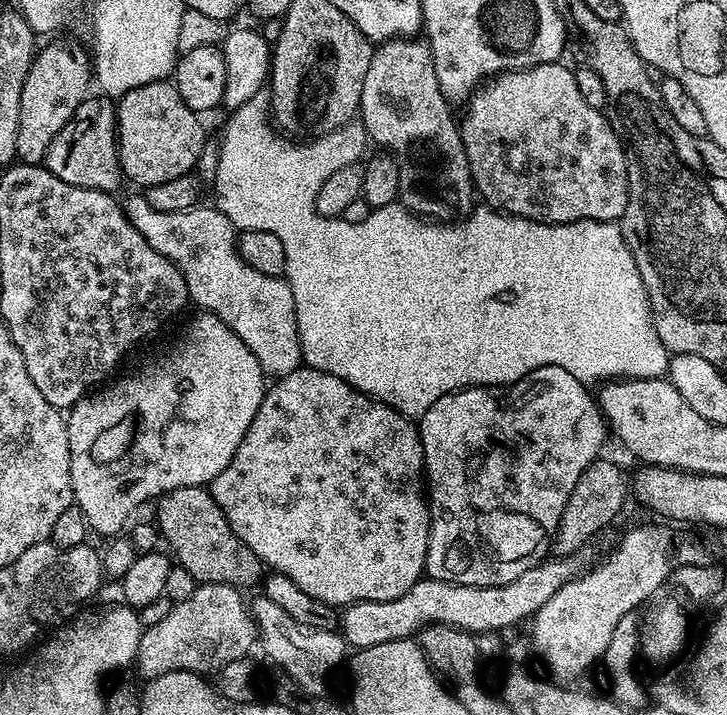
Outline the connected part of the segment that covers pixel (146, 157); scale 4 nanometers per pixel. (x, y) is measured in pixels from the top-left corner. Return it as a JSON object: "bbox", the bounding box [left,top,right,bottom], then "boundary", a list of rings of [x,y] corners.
{"bbox":[116,79,206,190],"boundary":[[[167,79],[150,82],[149,85],[138,86],[136,89],[132,89],[129,93],[126,93],[125,96],[119,97],[118,103],[116,104],[116,141],[118,142],[121,173],[127,179],[129,176],[134,183],[141,184],[141,189],[146,190],[150,186],[158,186],[158,182],[170,182],[170,178],[178,178],[182,174],[192,172],[206,143],[204,128],[200,125],[200,120],[201,117],[194,110],[190,110],[190,106],[186,106],[186,102],[182,102],[182,94],[178,94],[175,83],[169,82]]]}

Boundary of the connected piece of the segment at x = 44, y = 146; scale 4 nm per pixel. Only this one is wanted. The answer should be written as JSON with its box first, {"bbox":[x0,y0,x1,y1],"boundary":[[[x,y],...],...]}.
{"bbox":[16,44,94,164],"boundary":[[[48,44],[39,49],[32,59],[26,86],[22,86],[22,114],[18,114],[18,146],[16,160],[22,164],[45,163],[50,142],[58,138],[58,130],[70,122],[74,110],[90,95],[88,83],[94,80],[89,53],[72,44]]]}

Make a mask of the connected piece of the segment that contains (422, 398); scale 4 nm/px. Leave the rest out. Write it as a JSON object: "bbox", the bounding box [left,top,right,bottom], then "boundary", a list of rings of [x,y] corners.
{"bbox":[286,202,670,418],"boundary":[[[393,202],[381,208],[371,209],[369,215],[360,222],[348,222],[341,218],[321,216],[320,224],[316,224],[316,232],[308,232],[308,236],[296,236],[296,240],[292,240],[292,248],[288,248],[288,255],[286,255],[286,279],[296,303],[296,321],[298,322],[298,338],[300,339],[300,354],[303,363],[309,368],[317,368],[326,374],[334,374],[338,378],[342,378],[350,386],[358,389],[359,392],[364,392],[367,396],[380,400],[386,406],[398,410],[409,418],[423,416],[426,410],[430,410],[430,406],[434,406],[434,402],[438,402],[438,398],[442,398],[448,392],[458,392],[461,388],[473,386],[507,386],[521,380],[527,372],[533,372],[542,366],[562,366],[562,370],[570,370],[570,374],[574,374],[574,378],[578,378],[584,384],[596,386],[613,378],[655,380],[667,373],[670,363],[670,353],[662,346],[662,342],[652,325],[652,311],[648,308],[646,290],[642,286],[638,266],[622,238],[619,223],[610,220],[575,220],[569,224],[543,224],[537,220],[527,220],[521,216],[509,216],[507,212],[497,212],[495,208],[476,206],[459,222],[429,222],[427,219],[417,216],[416,213],[409,212],[403,204]]]}

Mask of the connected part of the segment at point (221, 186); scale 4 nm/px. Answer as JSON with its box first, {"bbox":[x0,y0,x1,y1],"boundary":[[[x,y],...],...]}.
{"bbox":[212,88,368,236],"boundary":[[[264,88],[248,102],[233,109],[224,136],[220,138],[219,160],[212,187],[217,196],[214,206],[226,216],[233,228],[239,231],[266,230],[278,236],[282,234],[282,220],[288,220],[288,204],[316,206],[316,196],[323,182],[335,170],[355,165],[365,155],[364,148],[368,146],[368,139],[363,121],[353,118],[345,124],[327,129],[324,136],[310,144],[296,144],[300,142],[281,136],[275,130],[270,123],[270,111],[271,93]]]}

